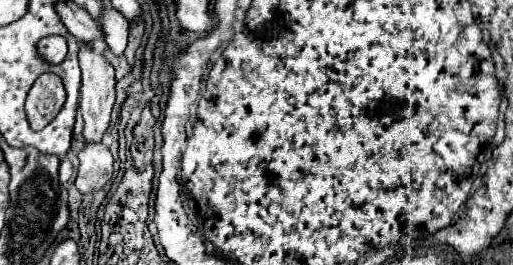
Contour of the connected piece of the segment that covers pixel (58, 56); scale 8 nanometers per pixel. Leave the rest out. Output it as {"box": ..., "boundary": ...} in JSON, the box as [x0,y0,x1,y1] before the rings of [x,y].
{"box":[40,36,66,64],"boundary":[[[50,36],[40,42],[40,52],[50,64],[60,64],[66,56],[66,40],[62,36]]]}

